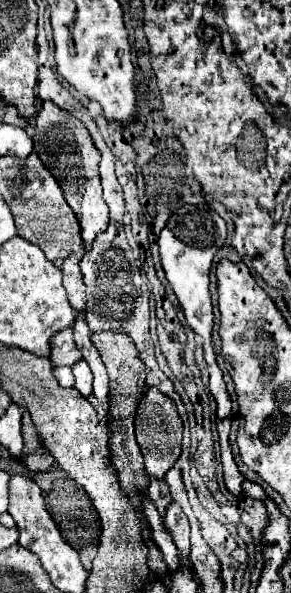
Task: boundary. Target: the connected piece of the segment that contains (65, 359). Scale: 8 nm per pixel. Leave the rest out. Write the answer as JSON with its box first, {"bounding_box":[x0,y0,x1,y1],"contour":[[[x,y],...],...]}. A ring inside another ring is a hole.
{"bounding_box":[49,328,81,366],"contour":[[[65,328],[53,336],[49,360],[53,366],[73,366],[81,360],[81,352],[77,352],[77,346],[73,344],[71,328]]]}

